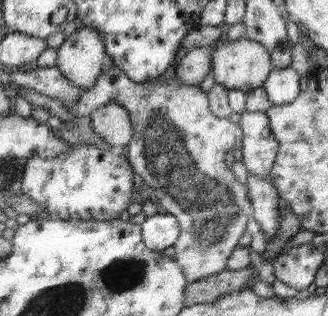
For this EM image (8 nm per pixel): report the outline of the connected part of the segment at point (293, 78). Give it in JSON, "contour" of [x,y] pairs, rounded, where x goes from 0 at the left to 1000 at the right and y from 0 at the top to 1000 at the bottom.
{"contour":[[[884,209],[845,222],[835,215],[817,253],[802,266],[814,307],[838,335],[887,329],[918,285],[918,241]]]}

